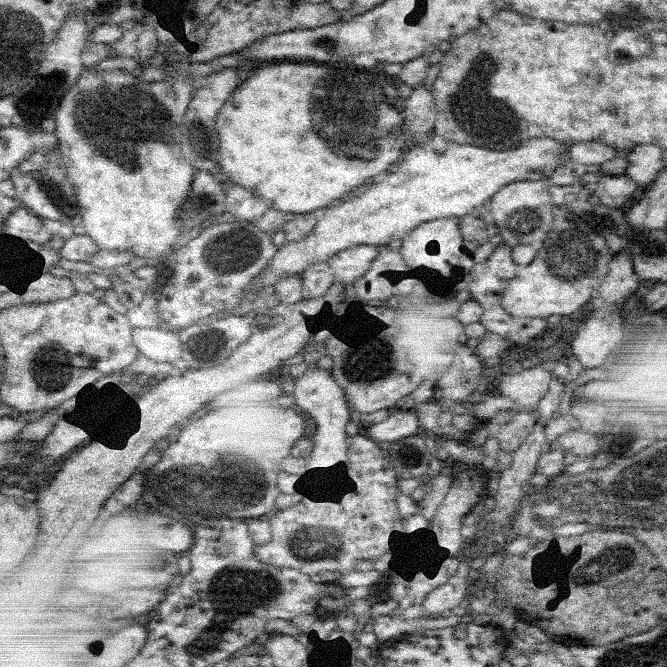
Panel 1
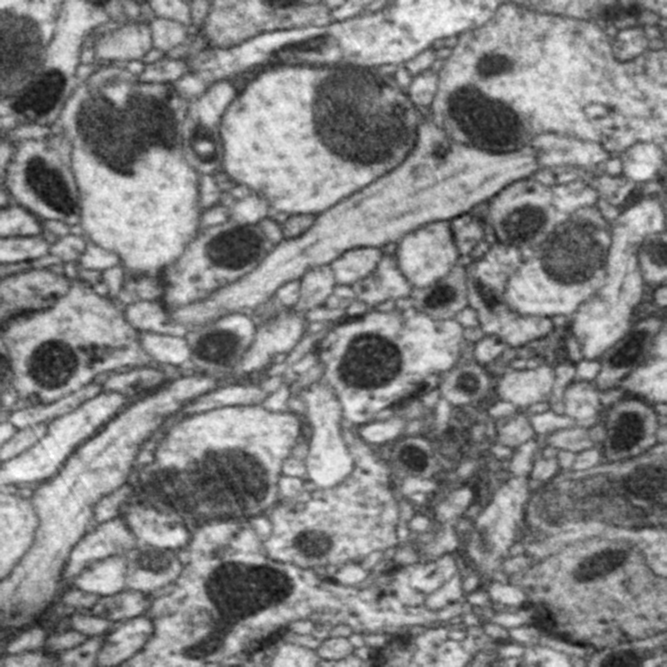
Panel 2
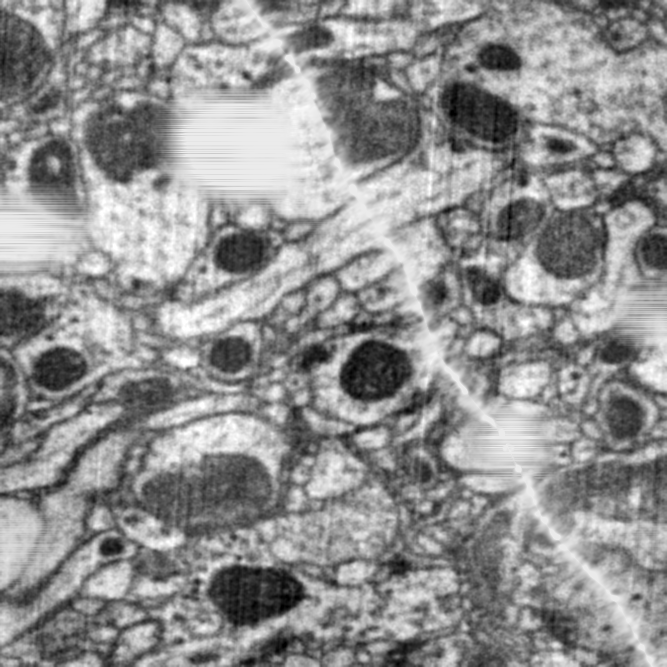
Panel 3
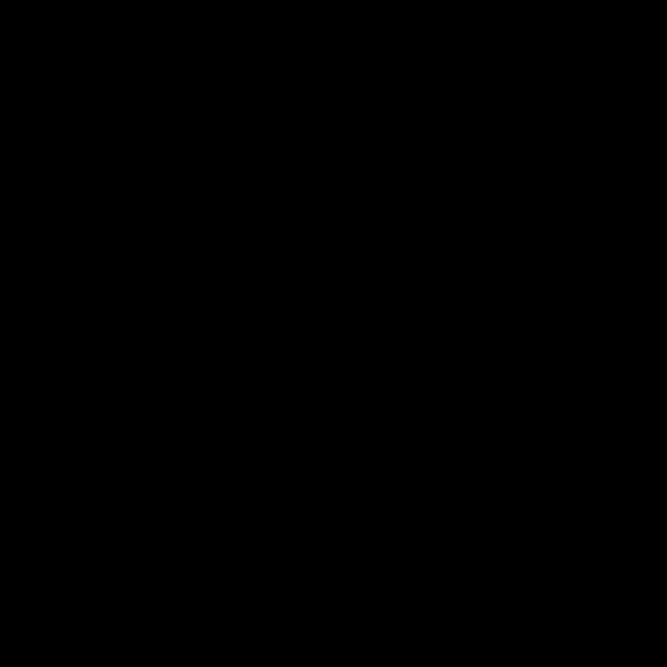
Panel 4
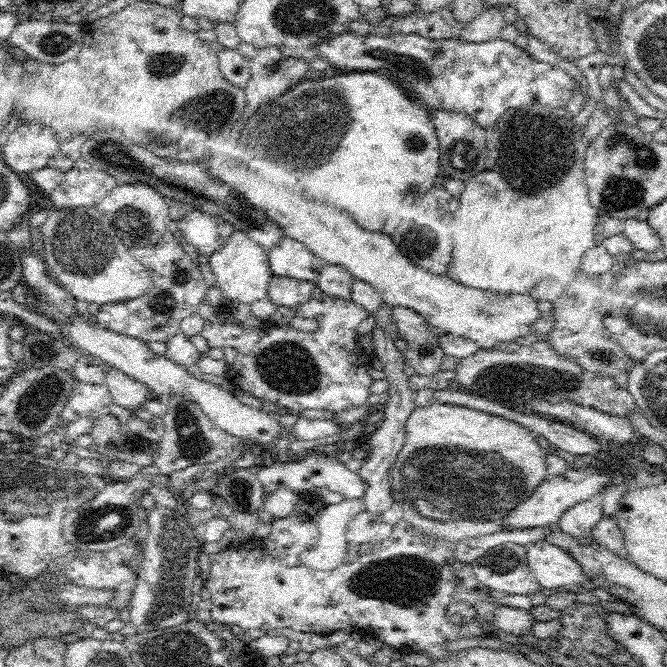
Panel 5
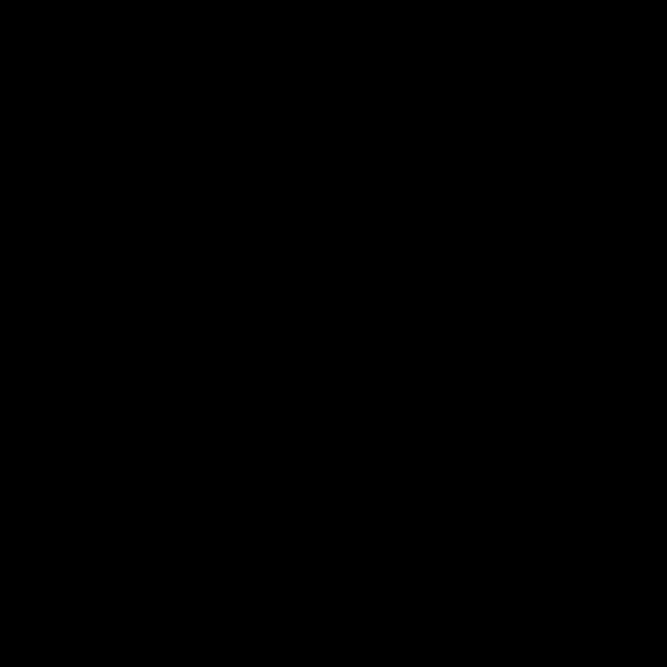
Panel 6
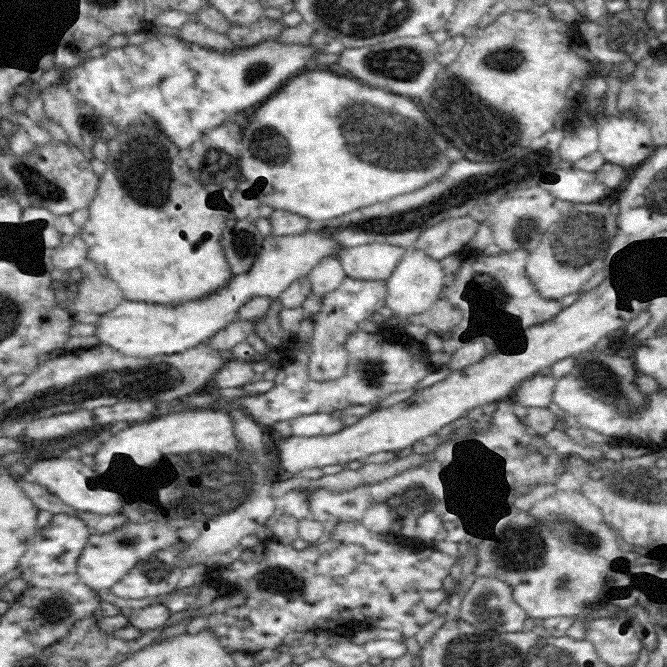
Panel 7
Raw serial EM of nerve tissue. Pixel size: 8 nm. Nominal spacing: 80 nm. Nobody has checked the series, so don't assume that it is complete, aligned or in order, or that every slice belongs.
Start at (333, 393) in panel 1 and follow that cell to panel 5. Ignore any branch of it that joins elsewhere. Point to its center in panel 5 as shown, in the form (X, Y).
(318, 470)

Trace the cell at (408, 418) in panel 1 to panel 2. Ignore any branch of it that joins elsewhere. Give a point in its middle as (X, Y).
(375, 433)

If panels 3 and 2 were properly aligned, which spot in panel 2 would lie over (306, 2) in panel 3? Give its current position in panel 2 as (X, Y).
(310, 8)

